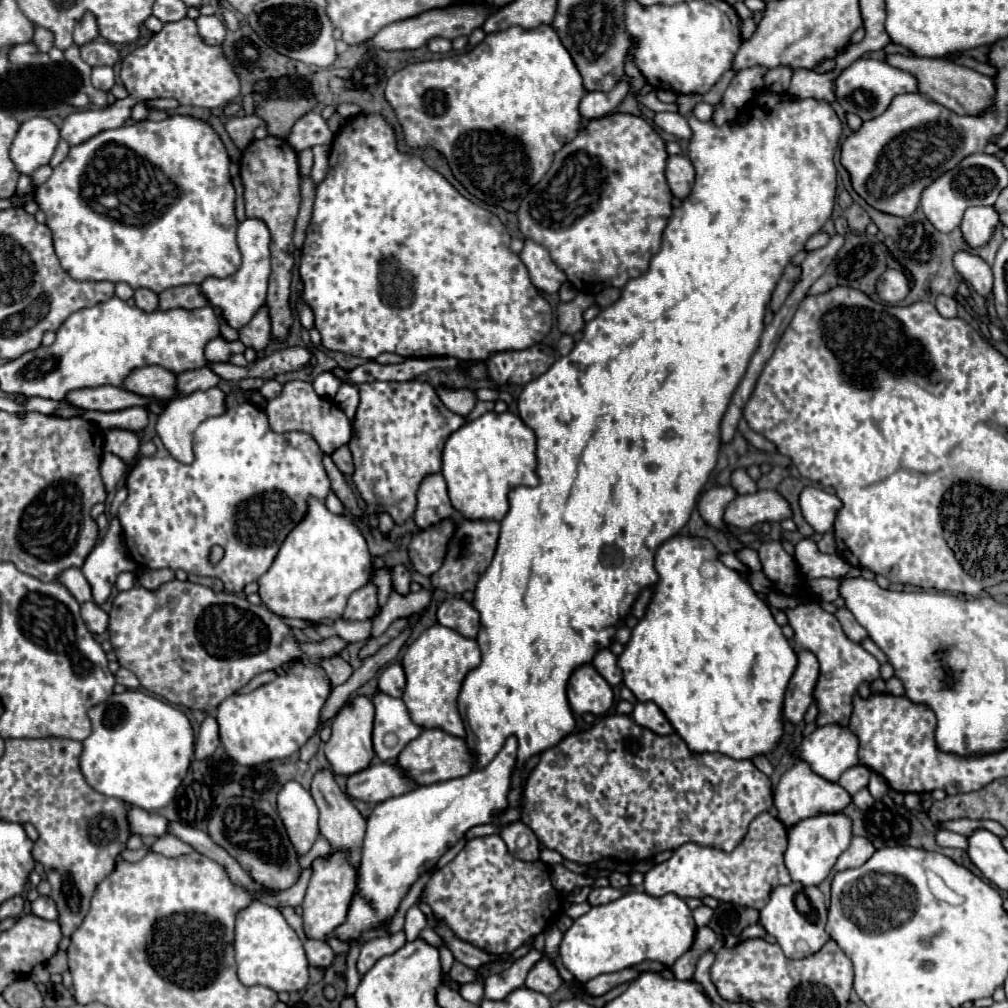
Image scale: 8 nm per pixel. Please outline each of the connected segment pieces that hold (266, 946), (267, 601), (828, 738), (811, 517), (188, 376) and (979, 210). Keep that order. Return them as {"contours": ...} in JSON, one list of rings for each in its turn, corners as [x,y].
{"contours":[[[[257,899],[237,915],[235,961],[237,975],[243,985],[263,985],[273,991],[291,993],[303,989],[309,981],[309,961],[297,933],[287,925],[287,921],[283,921],[277,907],[265,907],[265,903]]],[[[309,499],[305,519],[287,535],[269,571],[259,579],[263,605],[289,619],[341,619],[347,599],[369,581],[371,555],[351,515],[333,515],[323,501]]],[[[823,725],[823,727],[817,727],[811,735],[807,735],[803,739],[801,749],[799,749],[799,759],[805,759],[811,765],[811,769],[817,775],[825,777],[827,781],[837,781],[841,777],[841,773],[859,765],[859,755],[857,753],[859,753],[859,739],[849,727]]],[[[809,485],[799,495],[799,507],[803,511],[805,521],[817,533],[827,533],[833,531],[833,521],[841,507],[841,501],[837,495],[825,493],[823,489]]],[[[209,365],[201,367],[201,369],[191,369],[185,373],[177,375],[177,387],[179,387],[179,395],[189,395],[193,391],[199,389],[211,389],[221,381],[221,377],[211,371]]],[[[969,207],[961,221],[963,239],[971,249],[985,247],[991,241],[997,223],[999,217],[993,207]]]]}

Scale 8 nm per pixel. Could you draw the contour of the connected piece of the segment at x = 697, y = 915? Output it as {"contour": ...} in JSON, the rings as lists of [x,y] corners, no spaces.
{"contour":[[[701,905],[701,907],[697,907],[697,909],[693,911],[693,919],[695,919],[697,927],[705,927],[705,925],[709,923],[711,915],[713,915],[713,909],[709,909],[707,905]]]}

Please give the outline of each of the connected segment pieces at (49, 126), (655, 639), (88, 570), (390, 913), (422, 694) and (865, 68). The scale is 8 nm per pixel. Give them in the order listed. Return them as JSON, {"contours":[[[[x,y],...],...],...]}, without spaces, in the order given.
{"contours":[[[[45,117],[25,121],[11,145],[11,159],[15,163],[15,169],[23,175],[31,175],[37,167],[47,165],[55,153],[59,139],[59,127],[53,121]]],[[[673,537],[667,543],[659,547],[655,553],[655,569],[659,573],[659,581],[655,585],[653,599],[647,607],[645,617],[637,623],[633,629],[631,641],[625,645],[625,651],[619,657],[619,667],[623,671],[623,683],[633,691],[637,701],[653,701],[669,719],[677,735],[687,743],[691,753],[709,753],[717,751],[731,759],[753,759],[757,755],[771,753],[783,739],[783,699],[787,683],[795,671],[797,655],[789,643],[789,639],[783,635],[781,627],[775,623],[769,607],[755,595],[751,585],[733,569],[727,569],[719,559],[715,547],[705,539],[693,539],[693,537]]],[[[117,519],[111,521],[107,535],[91,549],[81,571],[91,585],[97,605],[107,601],[119,573],[137,571],[137,563],[127,555],[125,543],[121,541],[121,525]]],[[[509,737],[487,767],[475,769],[459,779],[417,787],[405,795],[391,797],[373,809],[367,819],[361,865],[357,869],[359,881],[347,919],[335,929],[335,937],[341,943],[361,945],[361,935],[365,931],[387,927],[397,915],[411,885],[439,861],[447,847],[459,841],[469,827],[489,823],[507,809],[509,779],[515,767],[515,757],[517,739]]],[[[433,625],[415,643],[409,645],[403,657],[403,669],[407,677],[407,687],[403,701],[411,713],[413,723],[423,729],[441,729],[453,737],[465,737],[465,727],[457,711],[457,695],[461,691],[463,679],[481,663],[481,653],[477,641],[465,639],[459,633]]],[[[857,59],[835,79],[835,95],[839,105],[847,113],[855,113],[861,119],[871,119],[875,115],[881,115],[889,107],[895,95],[911,91],[917,91],[917,81],[911,73],[905,73],[901,69],[887,65],[885,61],[875,61],[875,59]]]]}

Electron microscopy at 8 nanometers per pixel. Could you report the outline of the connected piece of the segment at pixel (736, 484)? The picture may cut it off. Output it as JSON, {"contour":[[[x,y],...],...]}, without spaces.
{"contour":[[[735,469],[731,475],[731,487],[743,495],[743,493],[751,493],[751,483],[755,483],[743,469]]]}

